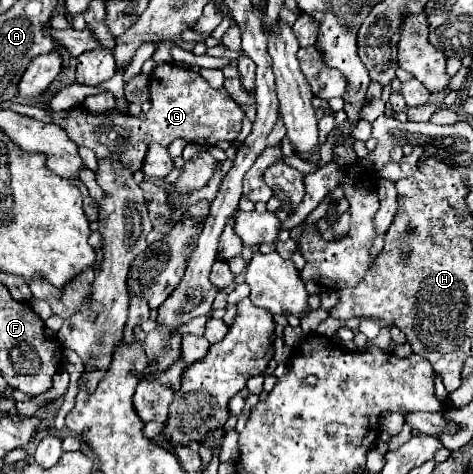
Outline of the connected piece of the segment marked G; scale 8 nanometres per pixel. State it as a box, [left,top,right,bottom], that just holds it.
[52,64,246,172]

